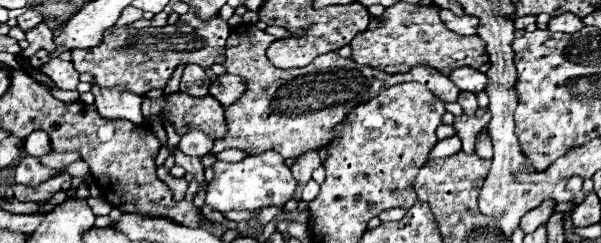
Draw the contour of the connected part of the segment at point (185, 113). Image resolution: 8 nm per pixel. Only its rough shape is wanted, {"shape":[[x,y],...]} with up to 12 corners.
{"shape":[[212,96],[144,98],[144,116],[166,116],[180,136],[224,138],[224,108]]}

